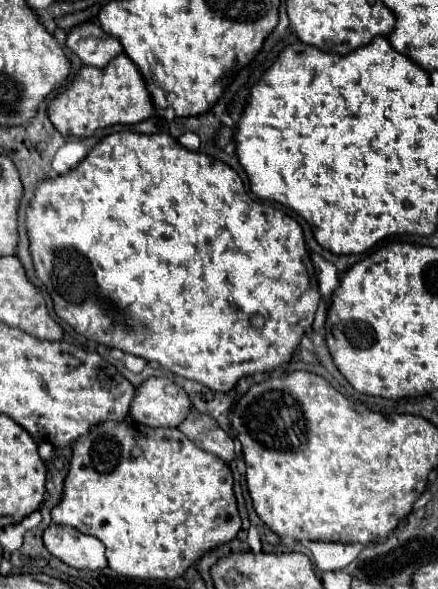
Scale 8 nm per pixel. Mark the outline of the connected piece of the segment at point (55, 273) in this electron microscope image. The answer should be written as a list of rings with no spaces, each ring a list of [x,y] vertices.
[[[110,133],[74,169],[54,179],[40,181],[26,209],[26,233],[30,239],[30,255],[36,277],[44,283],[48,295],[52,297],[56,315],[64,319],[76,333],[106,347],[116,347],[124,353],[144,357],[146,361],[156,361],[162,369],[192,381],[200,381],[214,391],[230,391],[238,379],[246,375],[268,373],[274,367],[288,363],[300,345],[304,329],[312,325],[320,301],[314,267],[296,219],[276,209],[272,203],[254,199],[232,167],[220,159],[182,147],[168,133]]]

